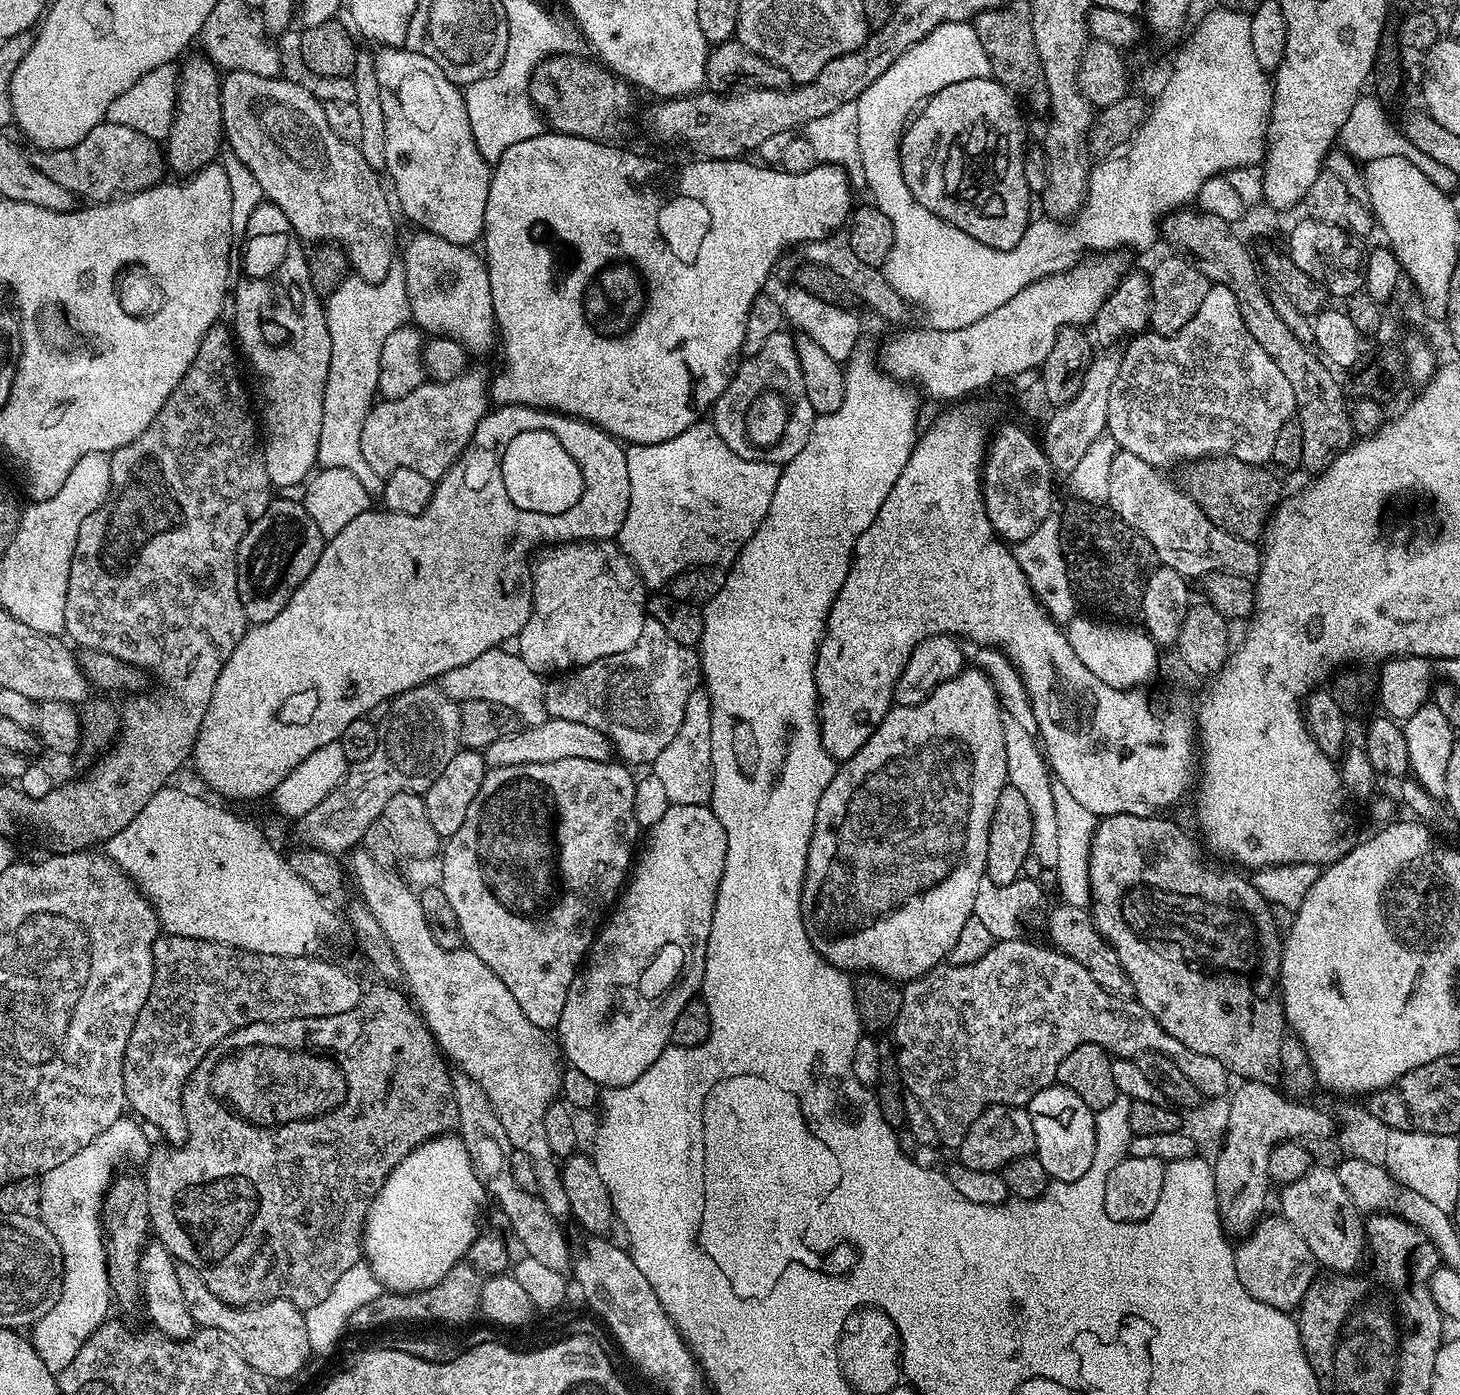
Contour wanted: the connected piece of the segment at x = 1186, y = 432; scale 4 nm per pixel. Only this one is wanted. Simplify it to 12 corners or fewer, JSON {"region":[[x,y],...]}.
{"region":[[1212,284],[1131,337],[1107,435],[1157,466],[1267,465],[1290,378]]}

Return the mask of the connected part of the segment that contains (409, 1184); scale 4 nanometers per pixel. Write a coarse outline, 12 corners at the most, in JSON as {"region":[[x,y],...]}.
{"region":[[459,1135],[415,1148],[364,1223],[389,1292],[432,1288],[481,1236]]}

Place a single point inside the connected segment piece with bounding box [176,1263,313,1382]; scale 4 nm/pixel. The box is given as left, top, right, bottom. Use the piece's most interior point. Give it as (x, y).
(272, 1337)

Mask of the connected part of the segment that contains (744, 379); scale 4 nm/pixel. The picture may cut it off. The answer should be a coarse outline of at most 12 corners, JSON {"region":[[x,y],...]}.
{"region":[[771,334],[710,409],[734,454],[774,466],[816,411],[796,341]]}

